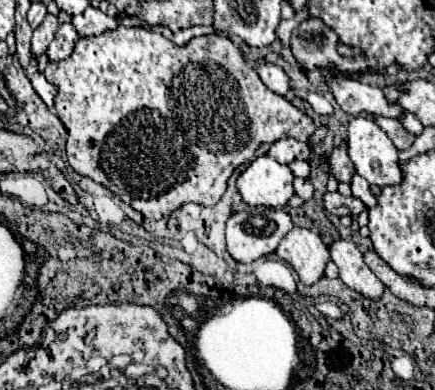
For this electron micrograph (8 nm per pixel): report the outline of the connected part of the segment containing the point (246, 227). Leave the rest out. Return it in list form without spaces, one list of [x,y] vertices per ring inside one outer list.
[[[256,207],[252,211],[240,211],[232,213],[232,217],[226,221],[226,249],[238,263],[252,263],[264,255],[270,255],[276,251],[282,237],[294,227],[290,215],[282,209],[270,209],[270,207]]]

